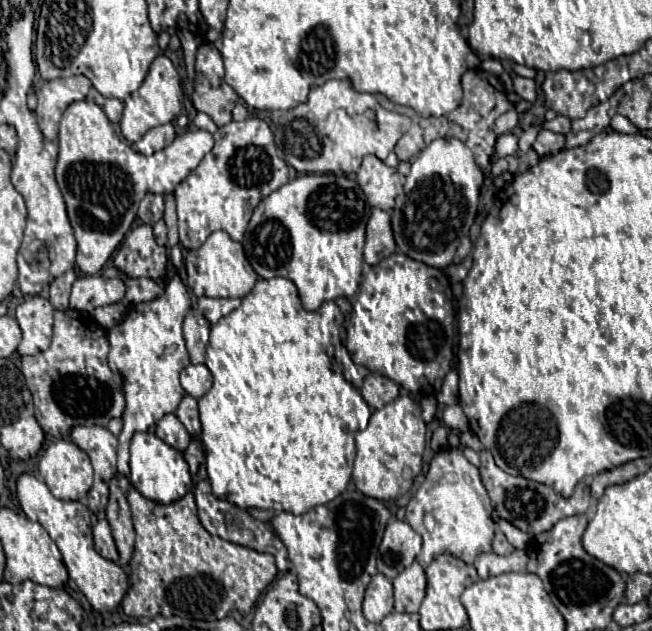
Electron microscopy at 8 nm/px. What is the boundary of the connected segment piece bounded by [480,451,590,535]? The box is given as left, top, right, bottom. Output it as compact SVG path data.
M482 451L480 453L480 459L482 459L482 465L480 465L480 477L482 477L482 483L500 515L500 519L506 519L510 521L512 525L516 525L518 529L522 529L524 533L528 535L540 535L548 529L554 527L554 523L558 523L560 519L564 517L570 517L570 515L582 515L586 513L588 505L590 505L590 489L584 481L578 483L576 491L572 497L562 497L558 493L554 493L550 487L542 485L542 483L536 483L536 481L528 481L520 475L508 475L504 473L492 459L492 455L488 451Z

